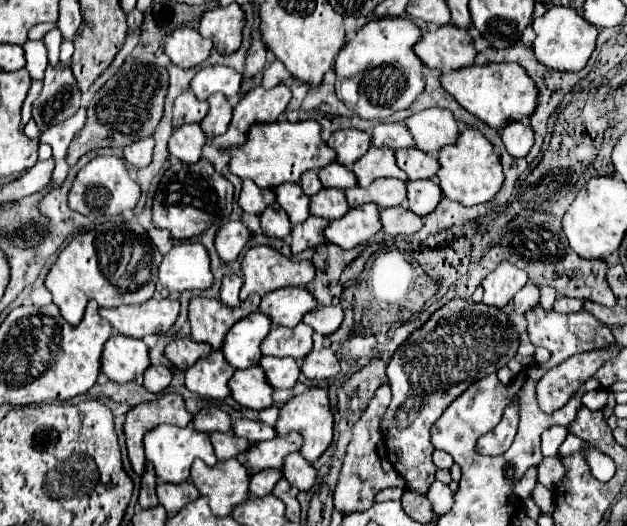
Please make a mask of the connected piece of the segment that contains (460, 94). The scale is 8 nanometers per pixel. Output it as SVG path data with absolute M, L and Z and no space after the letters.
M509 62L509 64L483 64L483 66L467 66L451 72L441 74L441 86L473 116L477 116L481 122L487 122L487 126L501 130L505 122L511 120L525 120L529 114L533 114L533 104L537 104L537 88L533 86L533 80L521 70L521 66Z

